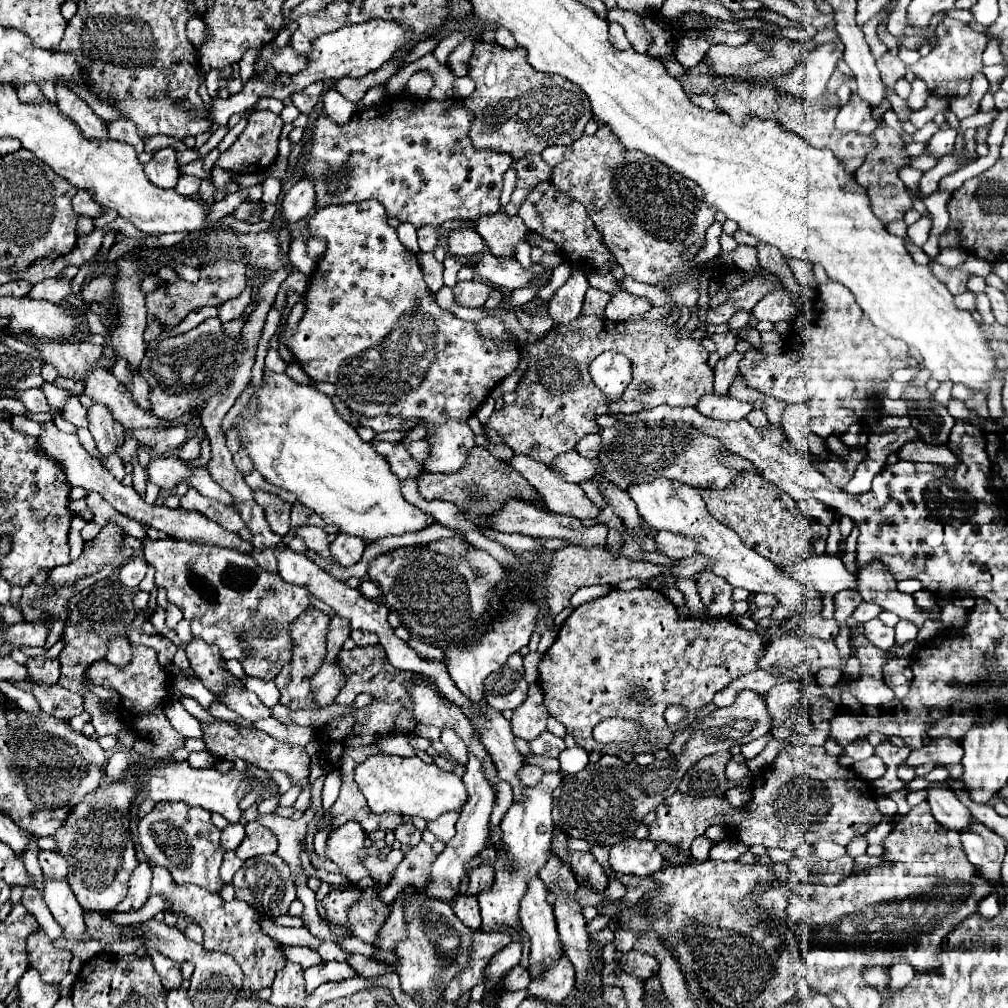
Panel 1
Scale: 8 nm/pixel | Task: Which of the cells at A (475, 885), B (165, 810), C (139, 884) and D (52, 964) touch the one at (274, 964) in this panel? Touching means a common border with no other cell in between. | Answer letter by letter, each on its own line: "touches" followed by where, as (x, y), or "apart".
A: apart
B: touches (186, 882)
C: touches (151, 882)
D: apart

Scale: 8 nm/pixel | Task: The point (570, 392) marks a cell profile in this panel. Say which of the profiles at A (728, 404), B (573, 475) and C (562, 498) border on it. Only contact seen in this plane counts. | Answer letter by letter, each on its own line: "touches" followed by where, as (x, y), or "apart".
A: touches (702, 396)
B: touches (561, 454)
C: touches (533, 458)

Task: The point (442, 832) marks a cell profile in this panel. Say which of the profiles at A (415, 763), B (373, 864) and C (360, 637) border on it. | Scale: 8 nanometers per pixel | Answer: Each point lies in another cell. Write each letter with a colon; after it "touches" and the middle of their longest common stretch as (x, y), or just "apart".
A: touches (443, 813)
B: apart
C: apart

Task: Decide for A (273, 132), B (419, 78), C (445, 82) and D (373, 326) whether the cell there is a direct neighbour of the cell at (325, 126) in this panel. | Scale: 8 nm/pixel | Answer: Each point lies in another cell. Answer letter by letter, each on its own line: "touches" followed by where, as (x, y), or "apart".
A: apart
B: touches (415, 96)
C: touches (439, 99)
D: touches (358, 202)

